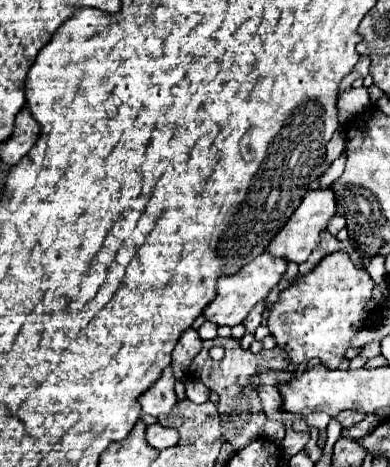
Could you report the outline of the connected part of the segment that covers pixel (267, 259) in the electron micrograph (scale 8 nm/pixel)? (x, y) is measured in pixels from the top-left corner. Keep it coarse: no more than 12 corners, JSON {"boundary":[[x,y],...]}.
{"boundary":[[269,252],[217,282],[205,318],[237,326],[287,270]]}

